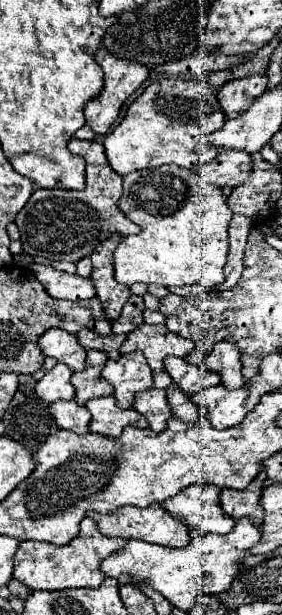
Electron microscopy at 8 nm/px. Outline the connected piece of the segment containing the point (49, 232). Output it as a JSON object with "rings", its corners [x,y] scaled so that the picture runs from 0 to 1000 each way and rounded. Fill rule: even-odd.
{"rings":[[[255,224],[241,241],[305,260],[305,306],[291,312],[128,309],[57,351],[85,410],[106,416],[163,420],[177,426],[277,426],[284,420],[319,416],[333,403],[355,400],[397,377],[418,377],[433,384],[496,377],[496,371],[418,338],[433,319],[433,286],[397,276],[369,237],[340,228],[312,231]]]}

